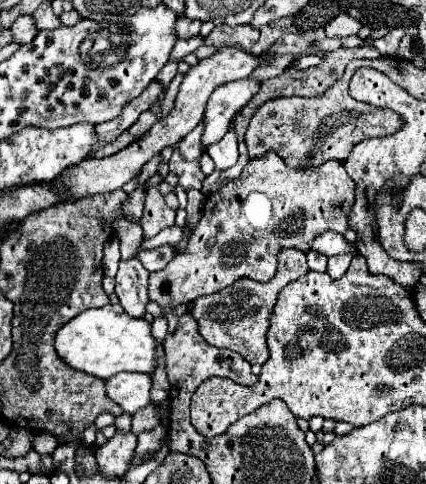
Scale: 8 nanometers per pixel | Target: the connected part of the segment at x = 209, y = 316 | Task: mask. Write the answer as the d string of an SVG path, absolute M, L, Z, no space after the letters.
M281 249L277 275L271 281L259 283L259 281L251 281L251 279L239 279L231 287L225 287L223 291L217 291L213 295L205 295L205 297L199 297L193 301L191 313L195 315L195 319L199 323L199 333L203 335L203 339L209 345L237 351L251 365L255 365L255 363L263 365L269 359L269 347L267 347L265 335L269 329L269 319L273 315L277 293L285 285L289 285L291 281L299 279L305 273L309 273L305 253L295 251L295 249Z

